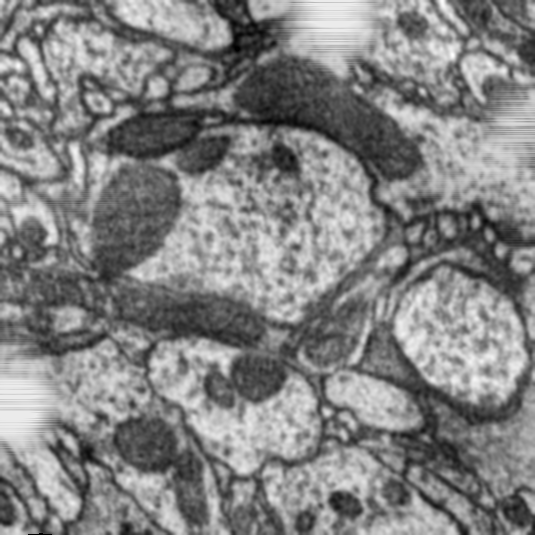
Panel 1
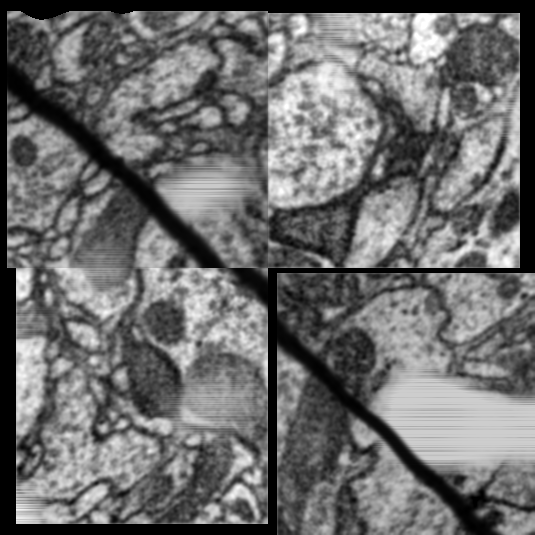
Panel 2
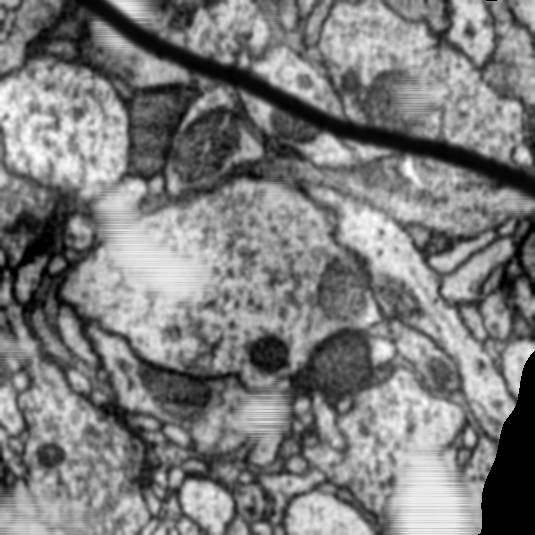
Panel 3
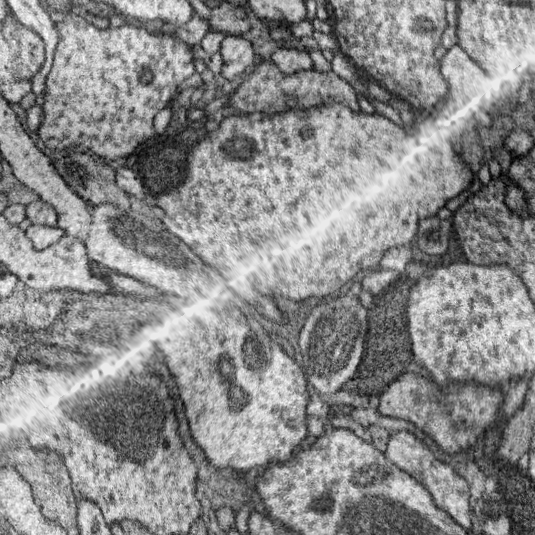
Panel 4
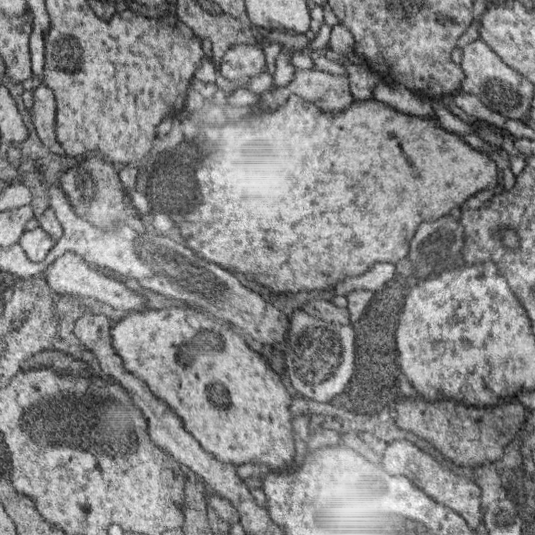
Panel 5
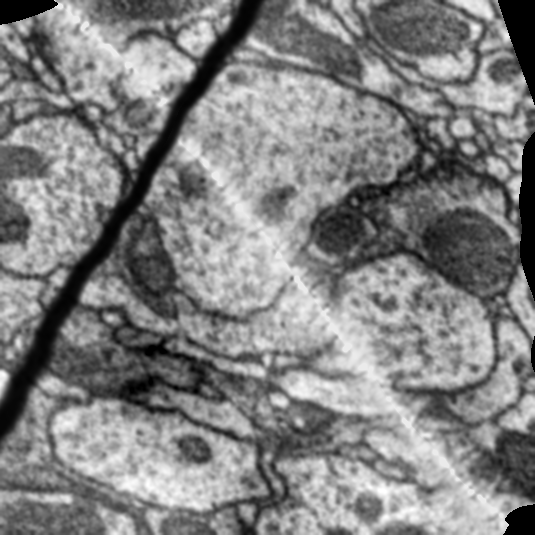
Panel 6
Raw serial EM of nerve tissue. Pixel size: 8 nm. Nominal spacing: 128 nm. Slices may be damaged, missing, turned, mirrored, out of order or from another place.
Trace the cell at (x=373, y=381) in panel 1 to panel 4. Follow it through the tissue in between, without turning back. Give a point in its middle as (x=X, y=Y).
(x=457, y=418)

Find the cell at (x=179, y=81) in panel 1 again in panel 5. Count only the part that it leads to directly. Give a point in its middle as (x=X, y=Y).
(x=240, y=61)

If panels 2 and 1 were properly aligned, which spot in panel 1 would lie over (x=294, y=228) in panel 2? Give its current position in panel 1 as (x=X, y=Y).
(x=379, y=335)

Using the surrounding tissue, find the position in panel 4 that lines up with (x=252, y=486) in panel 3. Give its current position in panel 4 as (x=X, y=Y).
(x=233, y=23)

